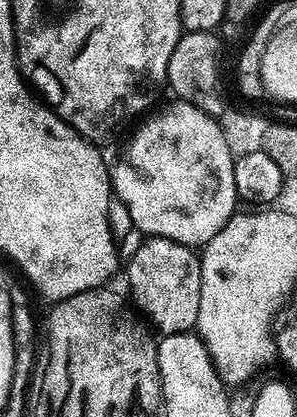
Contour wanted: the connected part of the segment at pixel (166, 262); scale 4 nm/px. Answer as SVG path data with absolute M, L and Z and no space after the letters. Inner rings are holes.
M145 238L136 253L129 256L128 285L135 308L162 335L191 332L198 324L201 258L197 252L168 238Z

